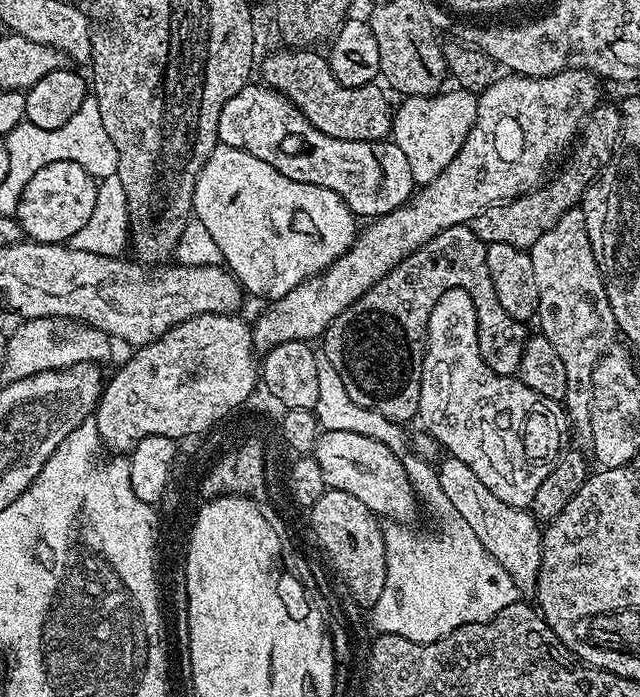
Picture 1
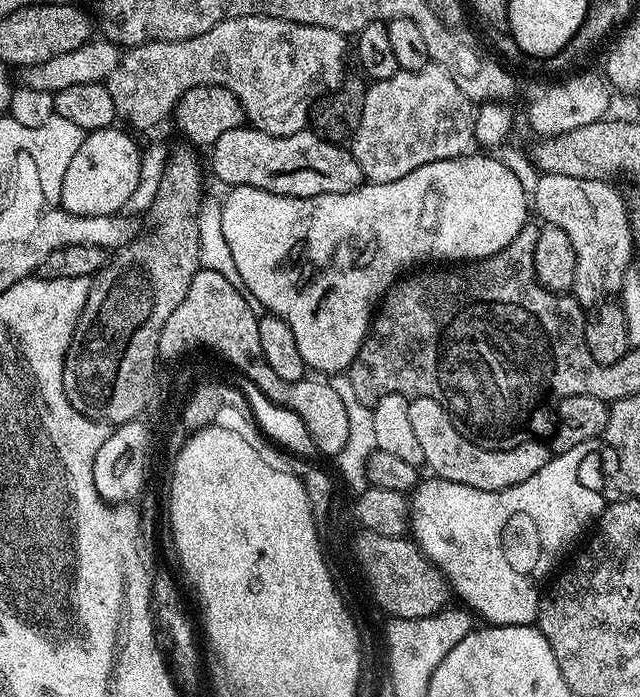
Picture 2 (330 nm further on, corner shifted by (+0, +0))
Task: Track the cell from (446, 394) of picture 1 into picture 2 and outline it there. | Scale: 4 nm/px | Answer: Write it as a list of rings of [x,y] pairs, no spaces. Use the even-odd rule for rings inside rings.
[[[417,396],[409,399],[408,413],[414,434],[422,445],[424,464],[432,467],[436,471],[433,473],[442,480],[497,492],[518,486],[518,482],[526,482],[526,478],[538,474],[538,470],[542,470],[554,455],[551,447],[540,438],[521,440],[511,446],[485,446],[465,435],[448,409],[434,398]]]

